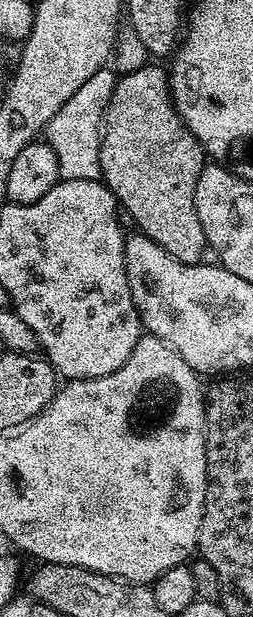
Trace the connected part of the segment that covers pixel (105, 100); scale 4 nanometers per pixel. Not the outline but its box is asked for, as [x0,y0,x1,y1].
[44,67,118,180]

